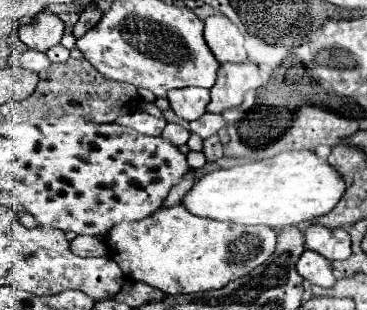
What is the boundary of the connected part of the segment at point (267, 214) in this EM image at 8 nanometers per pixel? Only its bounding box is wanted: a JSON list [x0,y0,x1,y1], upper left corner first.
[182,149,344,227]

